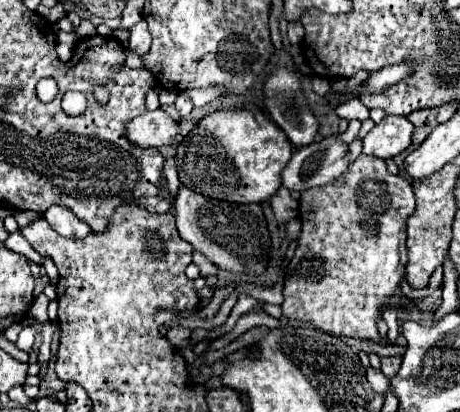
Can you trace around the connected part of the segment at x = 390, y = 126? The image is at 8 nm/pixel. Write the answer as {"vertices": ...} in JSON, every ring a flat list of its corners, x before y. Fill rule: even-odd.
{"vertices":[[387,115,365,135,363,153,381,159,391,159,411,145,411,133,413,125,407,121,407,117]]}

